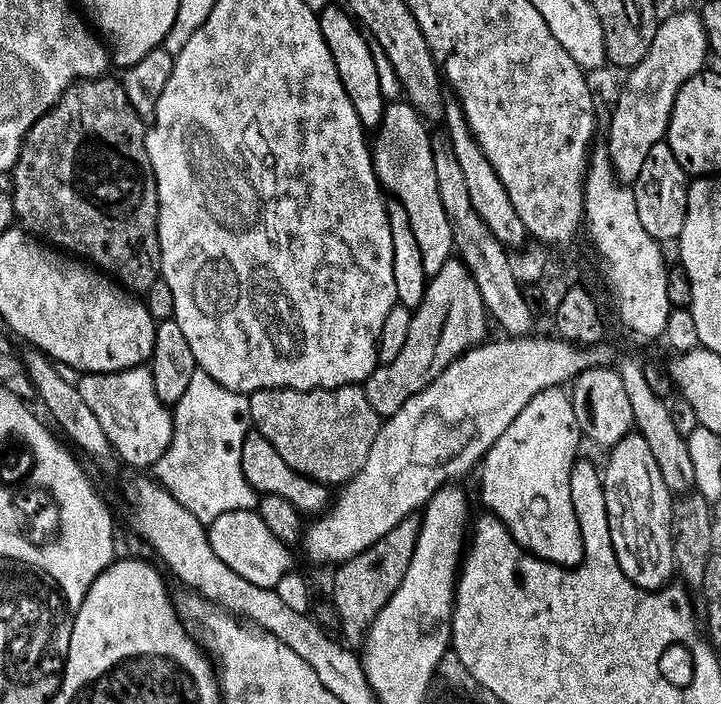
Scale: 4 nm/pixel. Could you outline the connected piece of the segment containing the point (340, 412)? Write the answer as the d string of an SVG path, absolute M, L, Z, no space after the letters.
M343 384L340 388L263 388L248 396L251 427L278 450L282 462L298 474L325 486L343 486L366 466L370 446L378 438L382 417L366 402L363 387Z

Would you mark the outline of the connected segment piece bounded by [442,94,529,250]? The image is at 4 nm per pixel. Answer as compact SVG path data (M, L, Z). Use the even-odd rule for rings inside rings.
M445 95L442 127L448 131L445 132L446 138L454 150L454 158L458 158L458 167L462 169L466 190L470 193L470 202L473 203L478 218L482 218L482 222L486 222L490 234L494 234L494 238L498 238L498 242L504 244L505 248L519 249L529 239L526 226L522 222L522 218L518 218L518 214L514 210L514 202L510 202L510 194L506 194L506 186L502 186L502 178L498 178L494 166L490 166L490 158L486 158L486 154L482 154L482 146L478 146L478 142L466 122L466 114L455 95Z

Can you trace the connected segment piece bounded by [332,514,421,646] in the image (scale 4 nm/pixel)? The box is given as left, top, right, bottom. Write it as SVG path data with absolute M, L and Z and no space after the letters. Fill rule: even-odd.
M413 514L402 518L390 534L378 538L374 546L362 550L354 558L343 561L335 569L336 577L332 580L332 604L336 607L336 616L340 619L339 635L349 645L356 646L368 634L368 627L374 622L378 610L390 602L390 594L398 590L402 578L406 574L406 566L410 566L410 558L414 554L414 546L420 533L419 515Z

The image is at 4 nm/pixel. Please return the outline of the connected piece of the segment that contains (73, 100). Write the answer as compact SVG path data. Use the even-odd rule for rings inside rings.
M103 76L76 81L67 88L56 107L51 108L42 118L38 118L38 122L34 122L34 126L30 126L30 130L24 135L24 141L16 159L16 167L10 173L10 179L12 179L12 188L10 187L12 209L15 223L23 228L29 236L35 236L65 253L75 254L77 257L91 262L99 271L123 285L129 293L143 294L147 292L150 286L154 286L156 280L161 279L160 239L157 230L157 214L159 212L157 182L154 178L153 167L150 165L150 156L146 153L145 138L148 126L135 113L134 106L130 105L123 83L119 79L114 80L110 77Z

